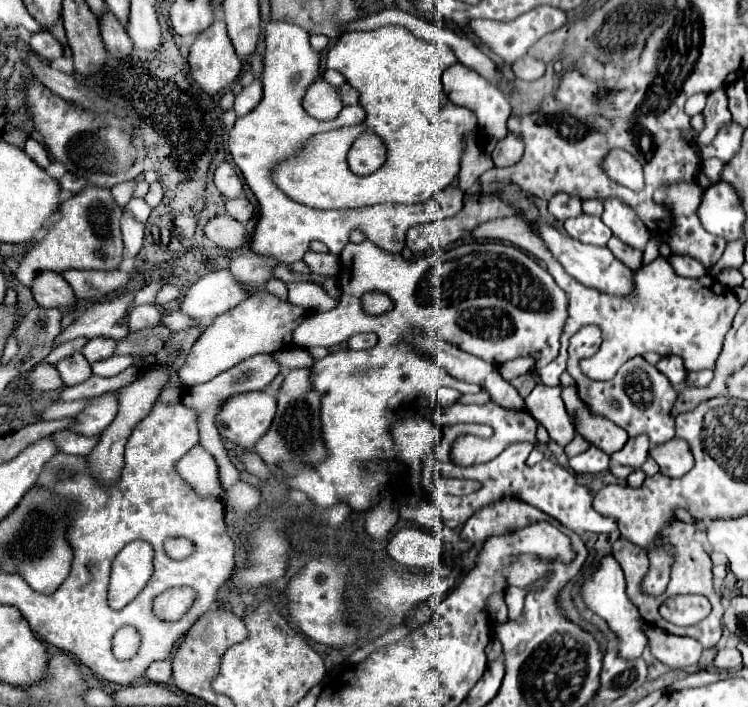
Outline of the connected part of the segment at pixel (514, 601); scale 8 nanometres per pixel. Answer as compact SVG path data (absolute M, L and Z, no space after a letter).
M510 586L506 590L506 605L508 608L509 620L516 620L524 608L524 600L526 600L526 588L516 588L516 586Z

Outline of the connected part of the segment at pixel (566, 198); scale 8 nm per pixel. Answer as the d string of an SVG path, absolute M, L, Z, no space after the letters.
M556 192L550 200L548 200L548 212L564 222L566 218L572 218L576 214L582 214L582 200L578 196L570 196L566 192Z

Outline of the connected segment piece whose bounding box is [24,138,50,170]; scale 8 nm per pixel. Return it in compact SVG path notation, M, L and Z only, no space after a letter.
M30 138L30 140L26 142L26 148L24 148L24 150L26 150L26 154L28 154L28 156L30 156L30 158L32 158L32 160L42 168L42 170L46 170L46 168L50 166L48 152L46 152L46 150L44 150L44 146L42 146L42 144L38 144L36 140L32 140L32 138Z

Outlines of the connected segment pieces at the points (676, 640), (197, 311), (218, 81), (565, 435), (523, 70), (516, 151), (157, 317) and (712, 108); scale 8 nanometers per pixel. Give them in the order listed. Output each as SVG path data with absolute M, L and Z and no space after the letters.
M644 626L644 634L648 638L650 652L656 660L660 660L668 668L688 668L698 664L702 656L702 646L694 638L674 636L664 630Z
M216 270L202 276L184 294L186 298L180 304L180 312L194 320L214 320L248 296L232 278L230 270Z
M216 18L212 22L212 26L208 30L204 30L204 34L196 36L196 40L190 48L188 64L190 64L190 74L192 74L194 82L210 96L224 92L226 88L230 88L236 82L236 78L242 72L242 62L240 62L240 58L236 58L236 52L232 50L232 42L228 42L228 34L224 30L222 18Z
M538 384L532 390L532 394L528 396L526 408L538 422L544 424L550 438L556 444L560 444L562 448L574 438L576 430L570 424L570 418L568 418L568 412L564 408L564 402L560 398L560 388L558 386L550 388L550 386Z
M524 56L522 60L516 60L512 64L512 72L518 80L536 80L544 74L544 62L530 58L530 56Z
M508 132L500 142L497 142L492 153L492 161L497 167L514 166L524 154L524 142L518 132Z
M146 304L146 306L136 306L132 308L130 312L130 326L132 326L132 332L136 330L144 330L144 328L154 328L158 326L162 320L162 314L156 306L152 304Z
M716 90L716 92L708 94L708 100L706 100L702 114L704 114L704 128L698 136L698 144L708 144L716 136L718 126L724 126L726 122L732 120L724 90Z

